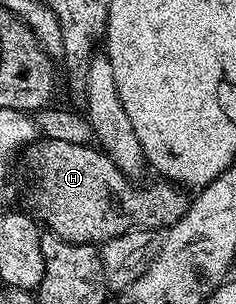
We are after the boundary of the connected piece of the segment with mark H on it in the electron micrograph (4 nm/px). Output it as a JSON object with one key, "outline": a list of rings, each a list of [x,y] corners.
{"outline":[[[41,138],[24,149],[23,160],[24,156],[30,170],[33,171],[33,189],[29,192],[30,206],[28,205],[33,219],[38,225],[44,226],[48,231],[72,244],[100,246],[119,234],[127,234],[140,228],[168,230],[189,210],[191,196],[184,187],[164,178],[154,179],[154,184],[141,185],[143,183],[125,176],[123,170],[97,146]]]}

